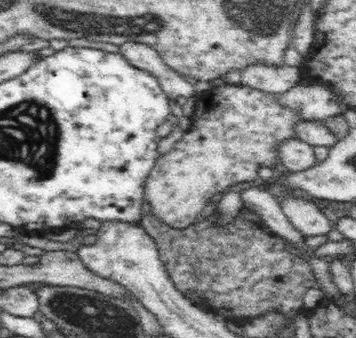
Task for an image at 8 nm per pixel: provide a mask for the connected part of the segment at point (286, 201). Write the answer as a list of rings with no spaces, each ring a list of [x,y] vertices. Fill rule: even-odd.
[[[282,198],[279,204],[290,225],[303,236],[338,236],[335,223],[315,203],[303,198]]]

